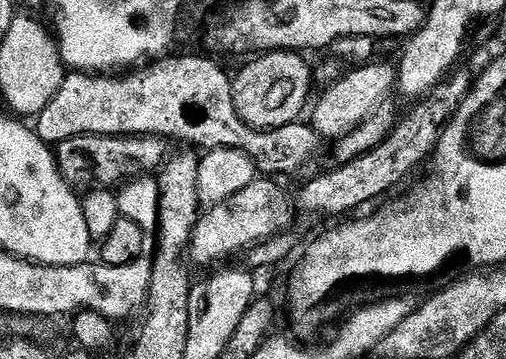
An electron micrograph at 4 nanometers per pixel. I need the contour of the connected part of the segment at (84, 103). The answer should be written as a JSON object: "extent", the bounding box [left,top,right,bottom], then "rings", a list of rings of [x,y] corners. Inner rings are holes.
{"extent":[34,54,322,176],"rings":[[[184,54],[181,58],[165,57],[163,60],[157,61],[149,70],[145,68],[137,69],[135,72],[124,72],[119,76],[105,76],[100,72],[72,72],[67,75],[62,84],[62,88],[58,88],[58,96],[54,96],[54,100],[50,100],[50,104],[46,104],[46,108],[42,108],[40,114],[35,115],[34,129],[36,135],[41,140],[48,143],[49,146],[55,148],[61,142],[70,140],[74,136],[82,136],[83,134],[101,134],[107,138],[119,138],[121,136],[151,136],[154,138],[163,138],[165,140],[173,140],[177,138],[180,142],[193,142],[201,151],[221,150],[222,148],[230,148],[231,150],[241,150],[246,152],[246,156],[250,156],[250,160],[254,160],[257,171],[264,176],[280,176],[276,174],[296,174],[299,170],[304,170],[316,158],[322,146],[322,140],[317,136],[316,129],[307,121],[297,120],[286,124],[282,128],[274,128],[273,130],[256,130],[250,124],[246,124],[246,120],[242,120],[242,116],[238,116],[238,112],[234,108],[234,96],[232,95],[232,78],[227,74],[218,63],[212,58],[199,58],[196,54]]]}

